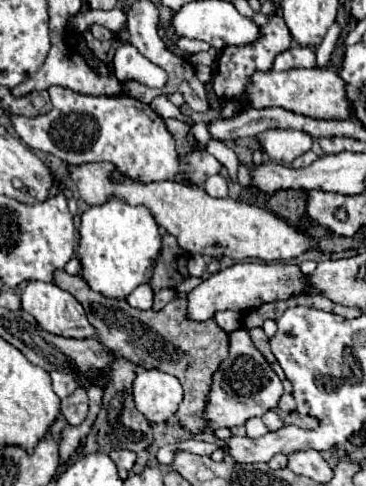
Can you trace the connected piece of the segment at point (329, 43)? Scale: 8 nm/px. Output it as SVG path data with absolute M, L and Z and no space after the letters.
M335 23L335 25L327 31L327 35L323 37L321 45L317 47L315 53L317 53L317 67L319 67L319 69L327 69L327 65L329 65L329 61L331 61L331 53L333 53L333 49L335 49L335 45L337 45L339 33L341 33L341 29L339 29L339 25Z

